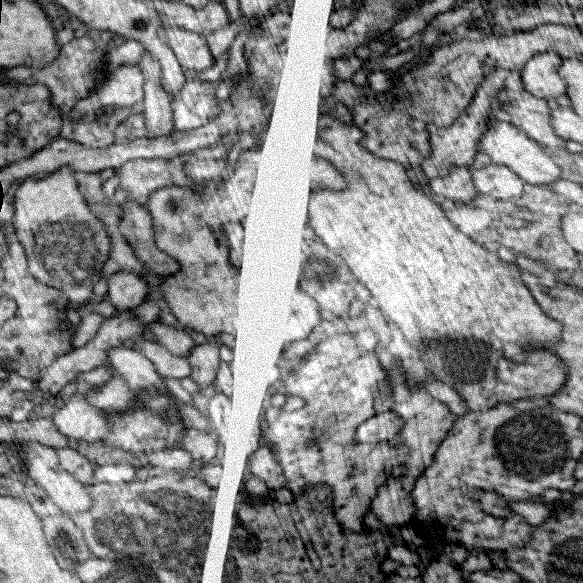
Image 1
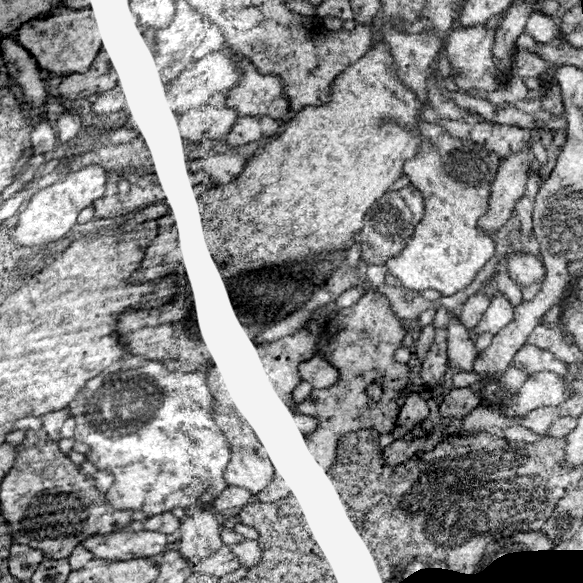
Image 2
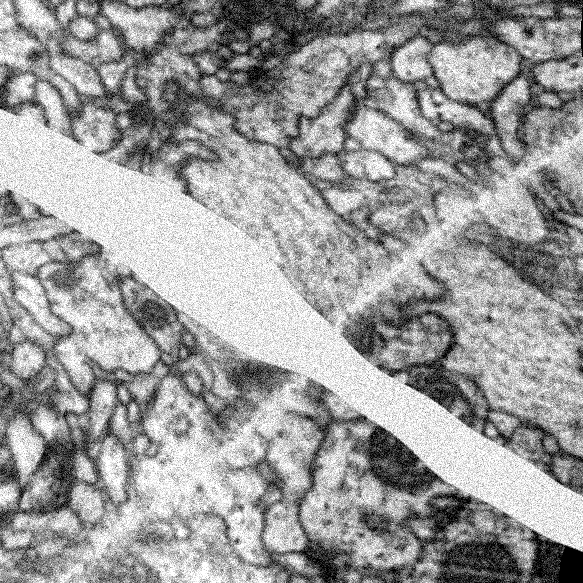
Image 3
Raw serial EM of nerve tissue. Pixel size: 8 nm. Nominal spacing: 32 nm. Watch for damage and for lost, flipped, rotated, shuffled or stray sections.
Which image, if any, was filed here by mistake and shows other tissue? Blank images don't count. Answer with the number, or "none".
none

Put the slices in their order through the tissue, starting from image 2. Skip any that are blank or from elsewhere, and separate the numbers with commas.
2, 3, 1

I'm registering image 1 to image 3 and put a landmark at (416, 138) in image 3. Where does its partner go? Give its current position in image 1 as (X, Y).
(545, 154)

